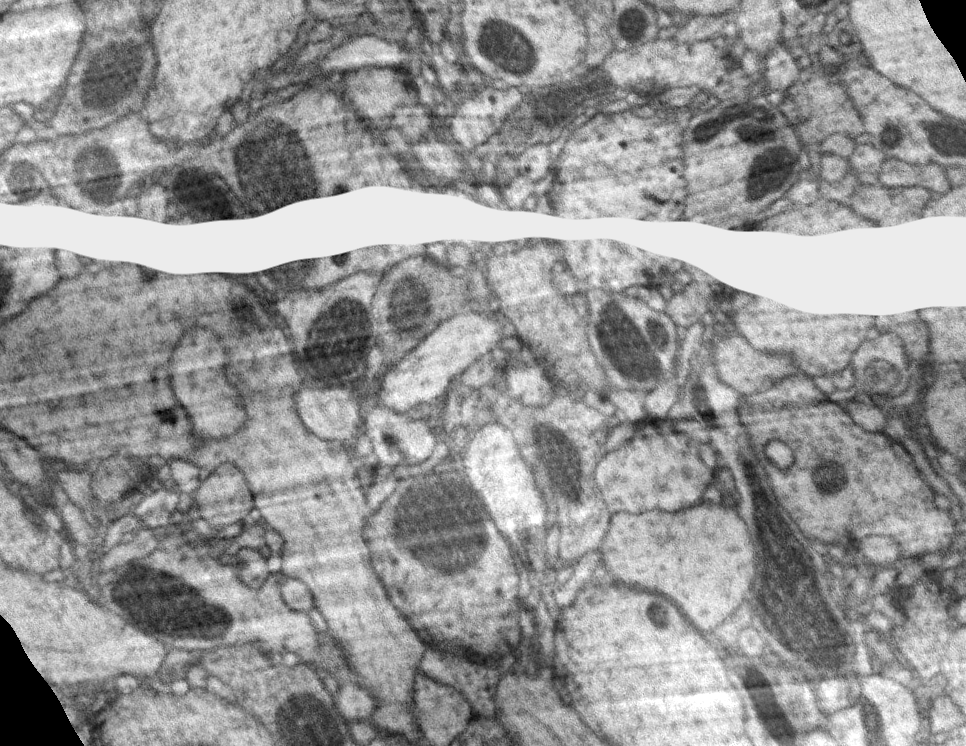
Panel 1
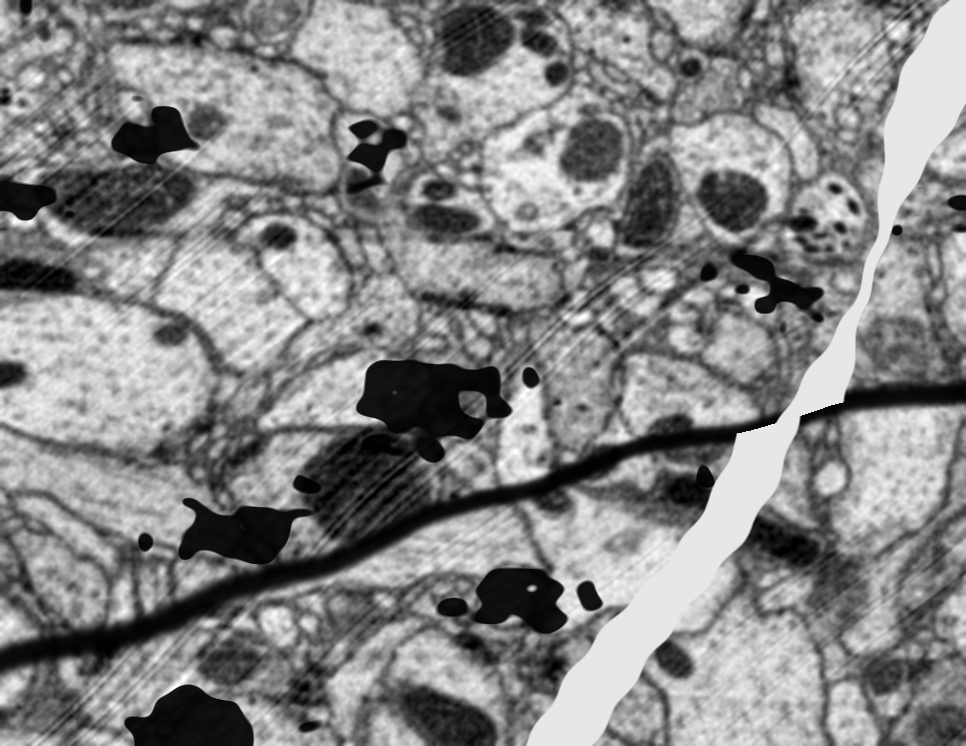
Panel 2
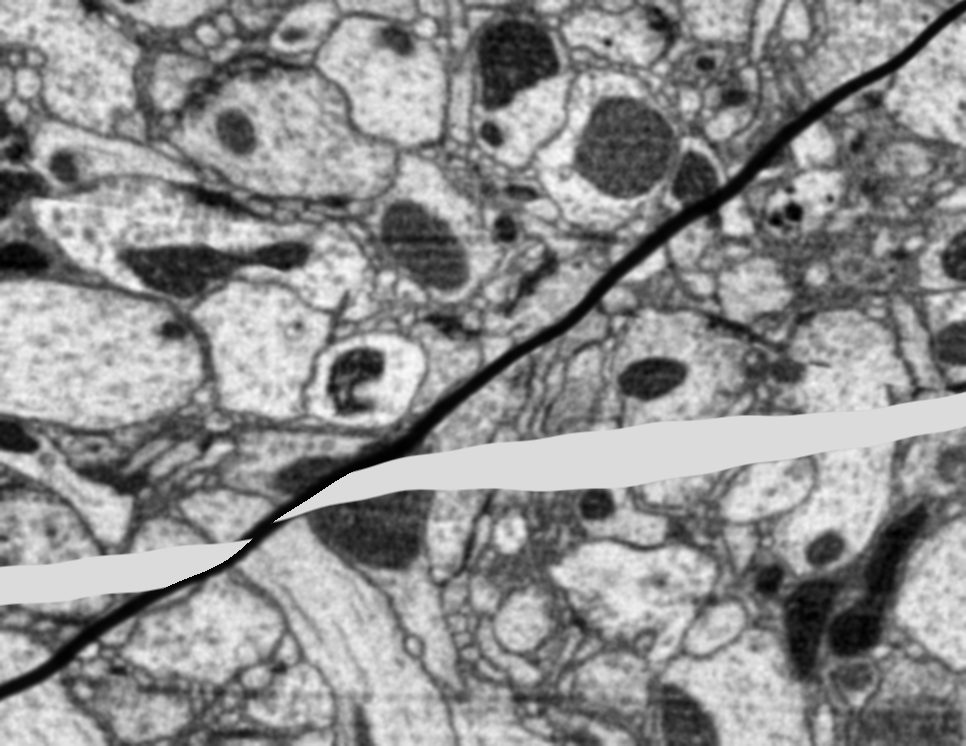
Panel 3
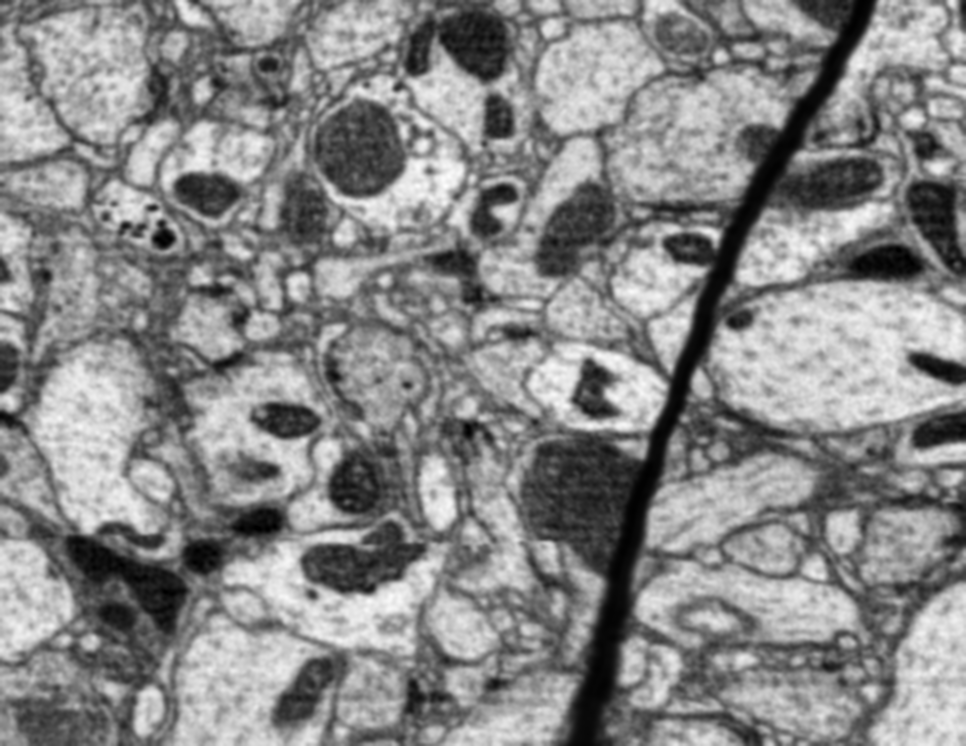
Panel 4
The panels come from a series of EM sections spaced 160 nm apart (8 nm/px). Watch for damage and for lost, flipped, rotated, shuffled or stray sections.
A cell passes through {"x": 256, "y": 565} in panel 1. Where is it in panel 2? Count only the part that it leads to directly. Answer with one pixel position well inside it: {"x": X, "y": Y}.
{"x": 345, "y": 690}

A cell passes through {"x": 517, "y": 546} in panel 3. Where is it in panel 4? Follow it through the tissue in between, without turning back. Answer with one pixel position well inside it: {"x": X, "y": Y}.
{"x": 438, "y": 495}

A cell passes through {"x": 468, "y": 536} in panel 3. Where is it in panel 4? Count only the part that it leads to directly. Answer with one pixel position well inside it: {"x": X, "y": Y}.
{"x": 485, "y": 465}

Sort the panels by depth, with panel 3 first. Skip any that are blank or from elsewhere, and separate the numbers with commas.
3, 4, 2, 1

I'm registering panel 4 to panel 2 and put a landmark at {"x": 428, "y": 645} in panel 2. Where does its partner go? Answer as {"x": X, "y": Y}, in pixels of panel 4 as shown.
{"x": 560, "y": 696}

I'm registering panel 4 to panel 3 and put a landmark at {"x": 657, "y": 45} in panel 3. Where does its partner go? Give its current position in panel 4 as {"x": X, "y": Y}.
{"x": 323, "y": 42}

